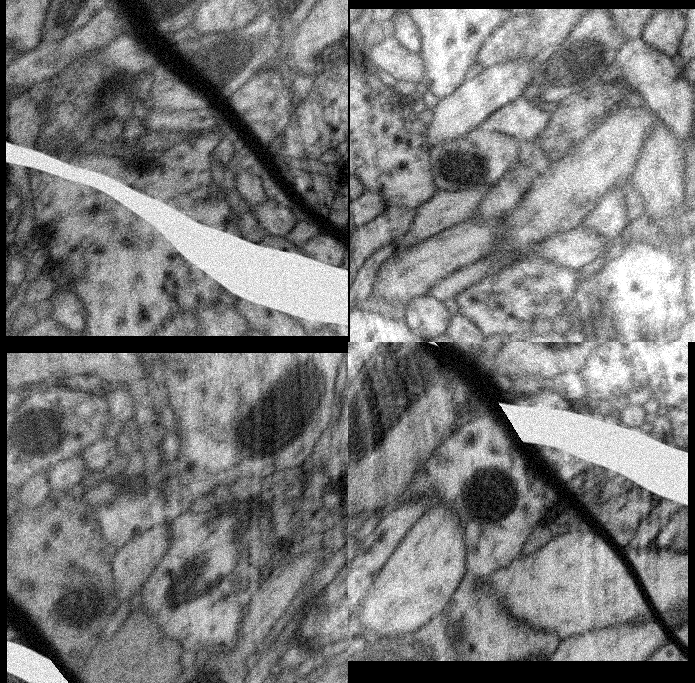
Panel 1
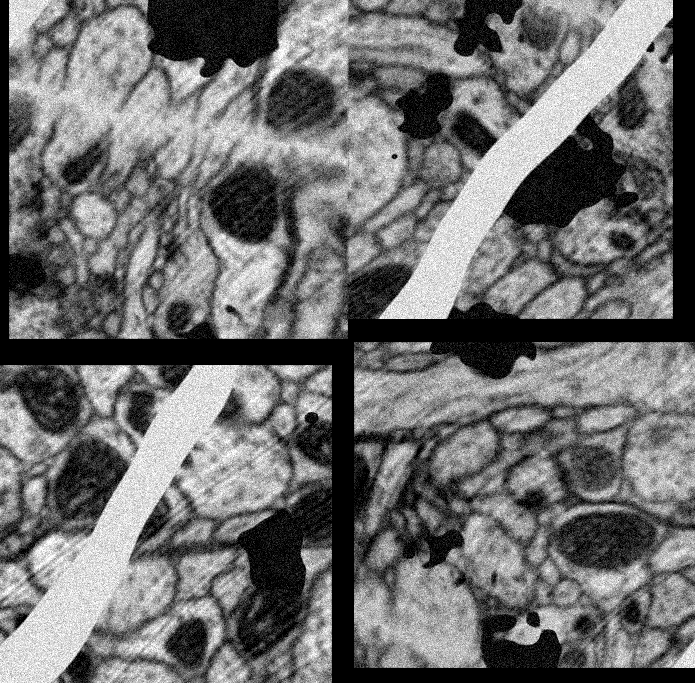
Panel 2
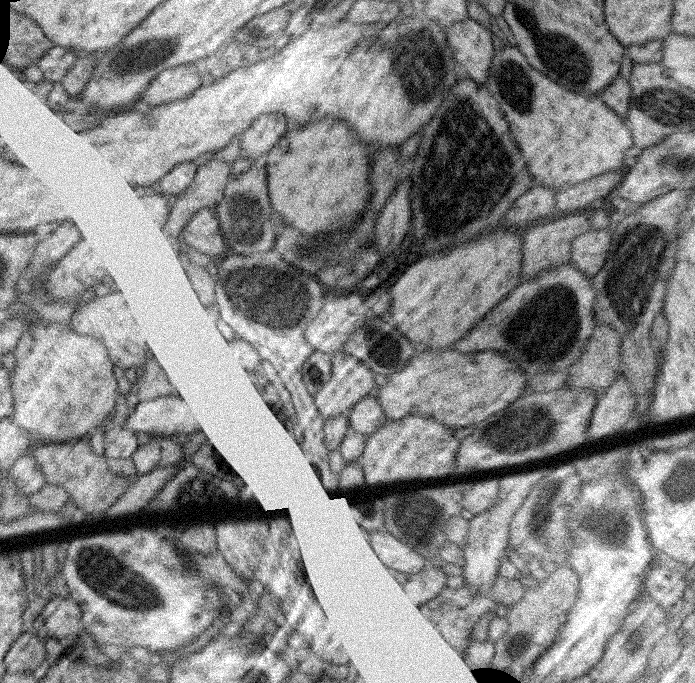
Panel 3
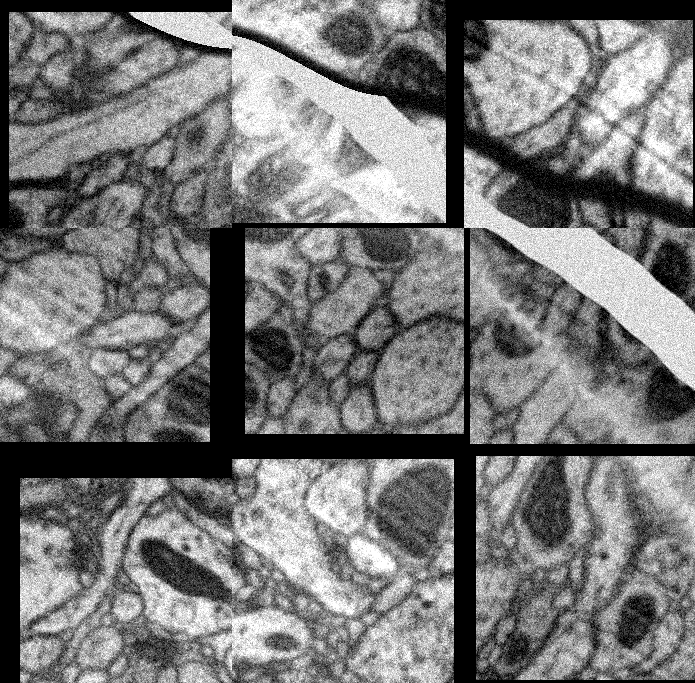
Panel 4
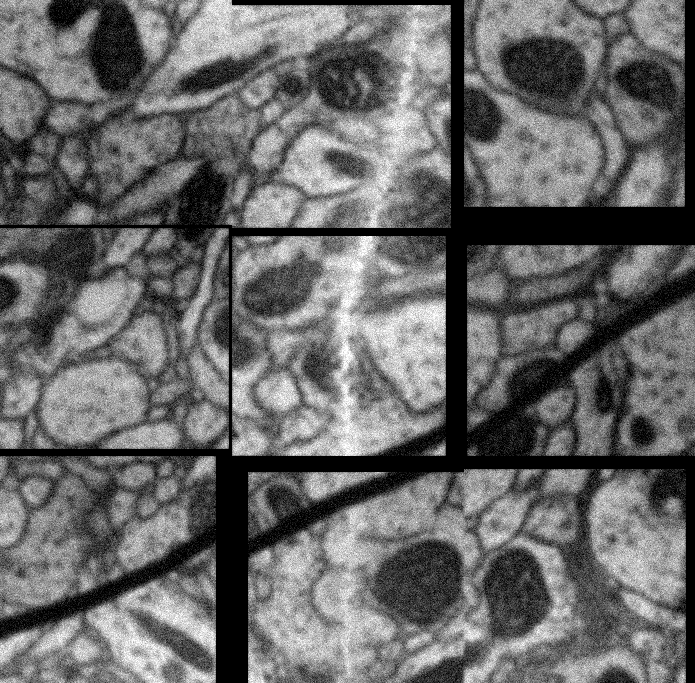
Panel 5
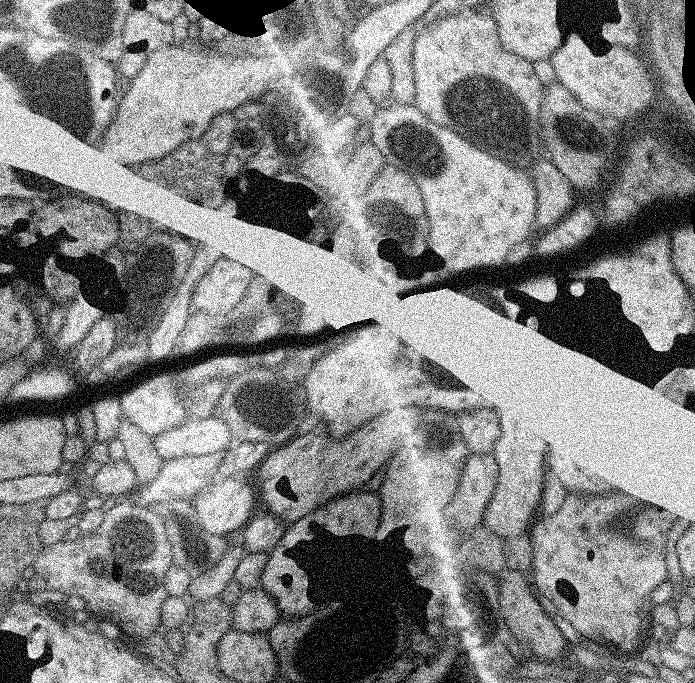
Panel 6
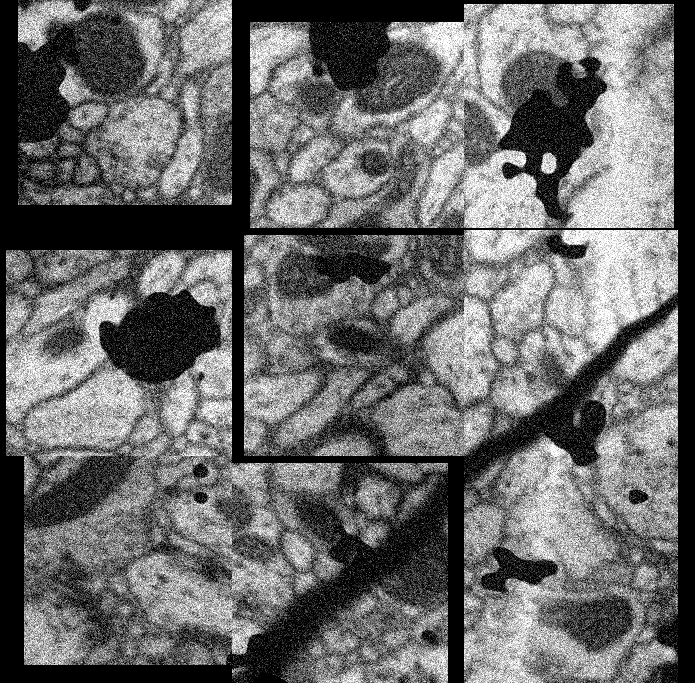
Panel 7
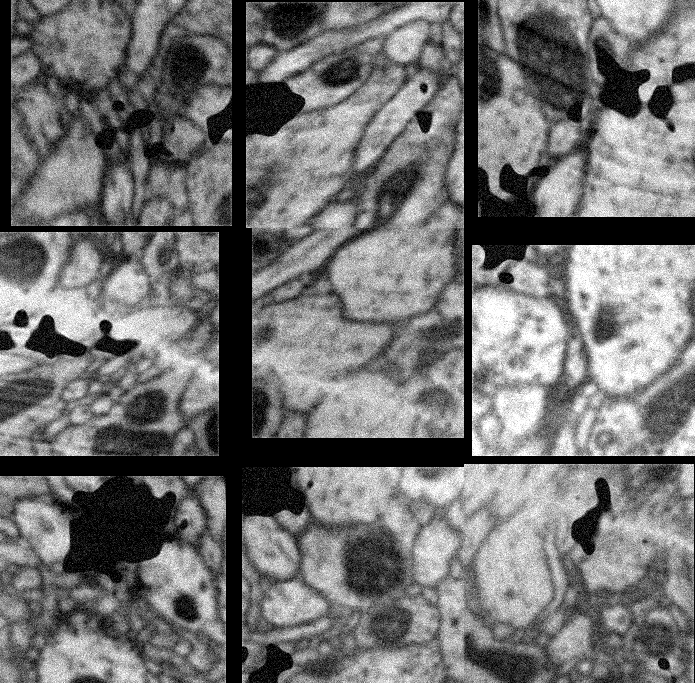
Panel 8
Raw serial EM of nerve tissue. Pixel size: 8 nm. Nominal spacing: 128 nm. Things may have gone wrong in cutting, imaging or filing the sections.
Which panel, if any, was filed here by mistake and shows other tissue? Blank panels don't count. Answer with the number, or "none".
1

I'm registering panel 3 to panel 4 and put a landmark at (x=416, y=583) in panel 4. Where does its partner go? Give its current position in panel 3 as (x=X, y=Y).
(x=433, y=583)

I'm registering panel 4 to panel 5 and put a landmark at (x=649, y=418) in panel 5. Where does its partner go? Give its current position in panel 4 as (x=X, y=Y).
(x=677, y=245)

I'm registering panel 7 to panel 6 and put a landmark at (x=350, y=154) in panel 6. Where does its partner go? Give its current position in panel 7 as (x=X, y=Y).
(x=445, y=137)

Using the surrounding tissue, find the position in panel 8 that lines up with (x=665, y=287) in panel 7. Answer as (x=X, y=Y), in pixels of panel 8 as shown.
(x=626, y=301)

